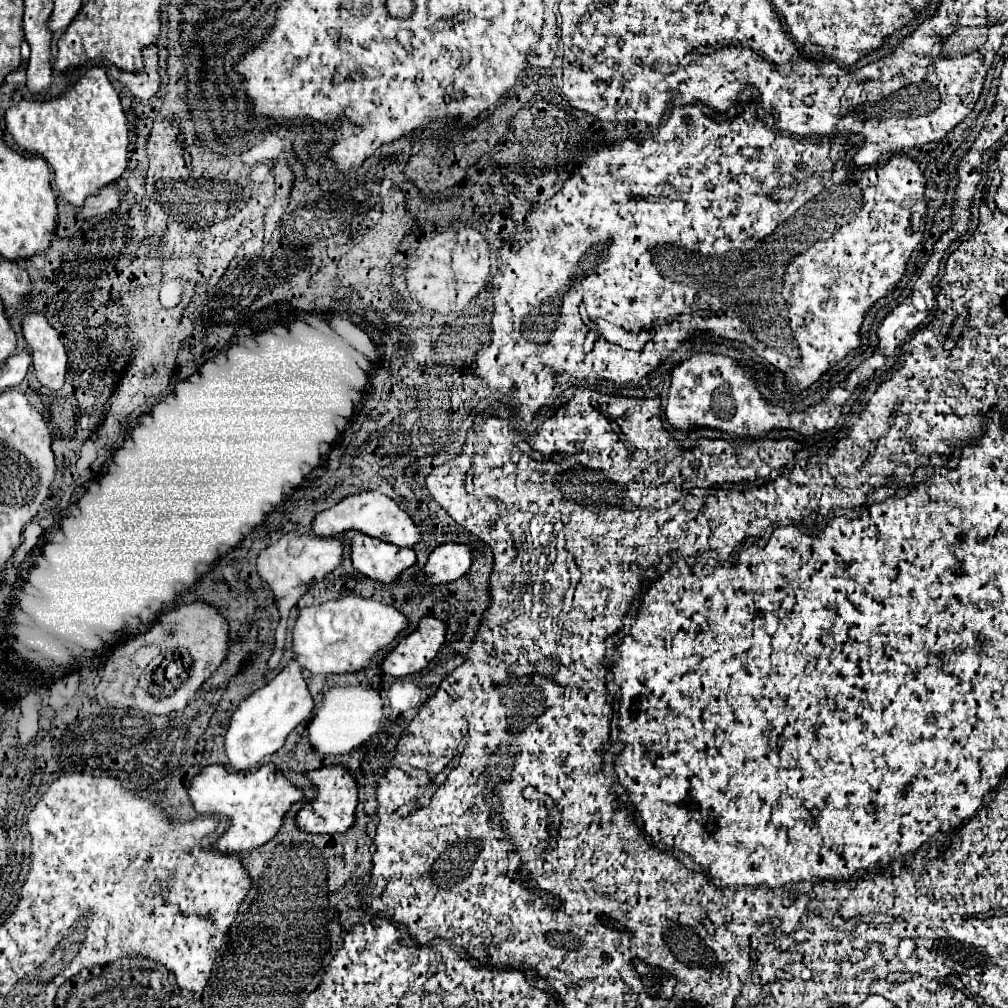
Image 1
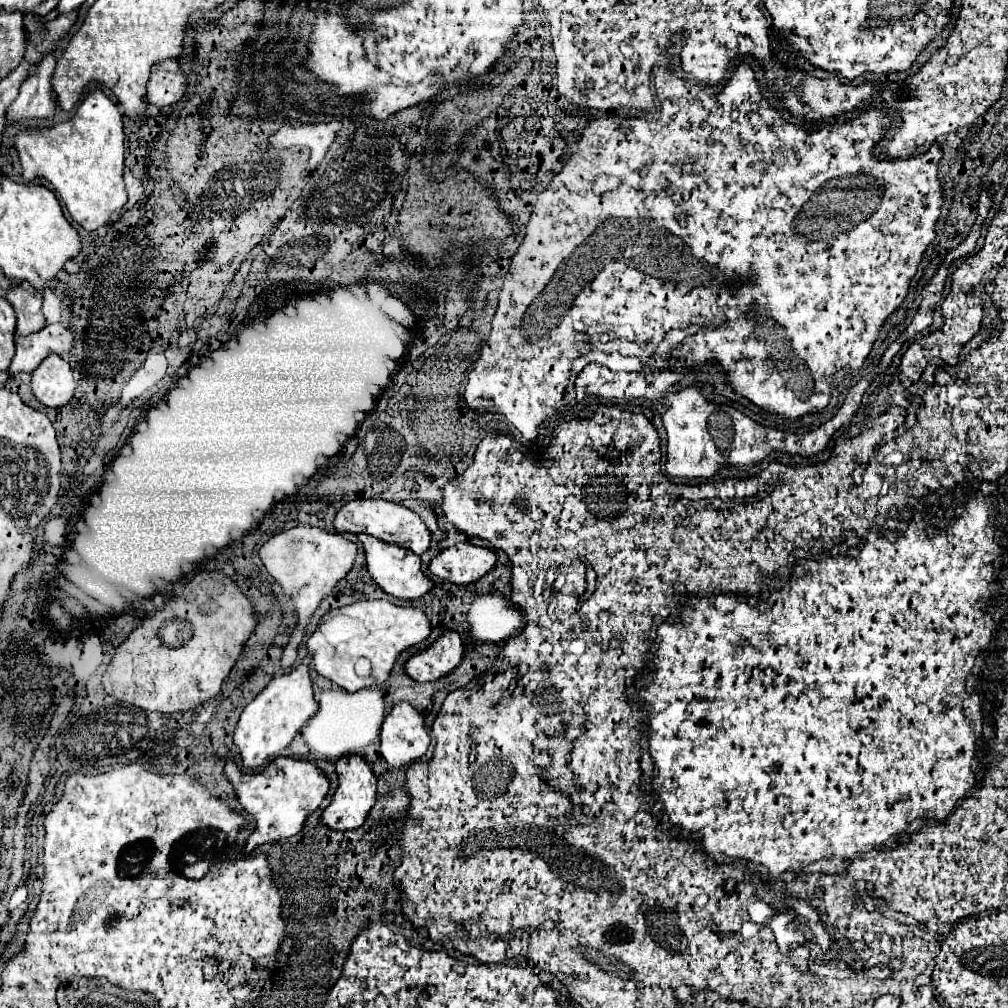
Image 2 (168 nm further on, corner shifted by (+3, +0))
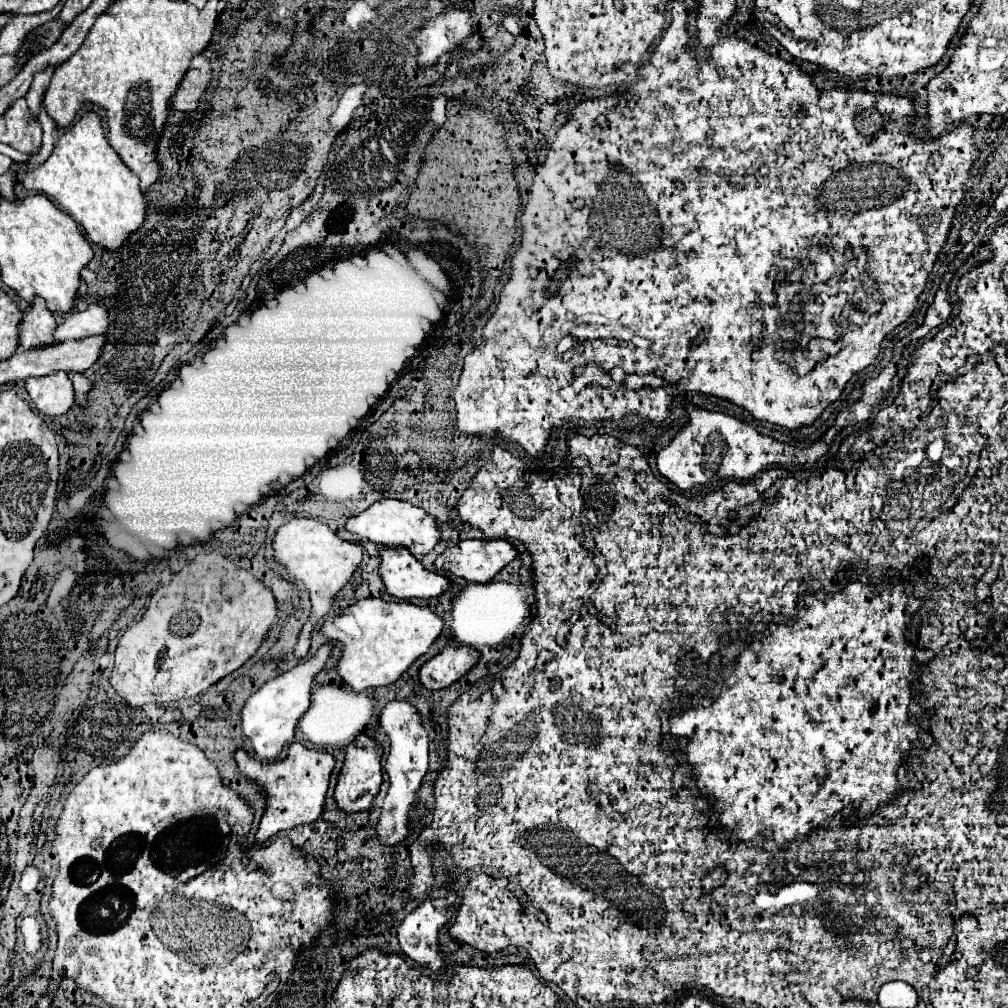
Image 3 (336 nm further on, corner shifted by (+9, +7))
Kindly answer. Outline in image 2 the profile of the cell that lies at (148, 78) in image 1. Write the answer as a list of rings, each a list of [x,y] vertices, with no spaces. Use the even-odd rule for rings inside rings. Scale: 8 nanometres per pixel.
[[[160,60],[152,68],[148,90],[146,90],[146,100],[160,108],[174,104],[184,94],[184,82],[186,78],[180,72],[176,60]]]

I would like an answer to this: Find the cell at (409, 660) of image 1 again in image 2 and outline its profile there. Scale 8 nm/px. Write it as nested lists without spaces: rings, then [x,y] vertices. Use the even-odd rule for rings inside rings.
[[[442,630],[434,644],[410,656],[404,664],[406,674],[416,682],[432,682],[448,674],[462,660],[462,640],[456,630]]]

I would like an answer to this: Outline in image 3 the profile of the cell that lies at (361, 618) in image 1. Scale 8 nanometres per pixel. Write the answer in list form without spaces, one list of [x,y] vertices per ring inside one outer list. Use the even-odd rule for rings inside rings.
[[[362,599],[344,609],[342,615],[328,619],[322,633],[344,645],[344,655],[338,663],[338,673],[344,683],[354,691],[364,691],[368,687],[388,687],[396,683],[418,657],[428,653],[442,629],[442,617],[428,607],[406,601]]]

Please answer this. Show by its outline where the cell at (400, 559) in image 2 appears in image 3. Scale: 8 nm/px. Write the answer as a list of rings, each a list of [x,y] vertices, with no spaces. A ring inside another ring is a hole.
[[[408,549],[380,551],[382,581],[386,591],[398,599],[434,599],[450,589],[450,581],[422,567]]]

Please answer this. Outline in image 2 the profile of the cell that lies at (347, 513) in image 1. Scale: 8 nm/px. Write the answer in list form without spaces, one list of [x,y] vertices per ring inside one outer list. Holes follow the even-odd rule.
[[[366,498],[366,500],[352,500],[348,504],[344,504],[338,514],[334,516],[334,528],[336,532],[344,534],[344,532],[352,532],[352,534],[370,534],[386,544],[396,544],[396,546],[404,546],[408,550],[412,550],[414,554],[422,554],[428,550],[430,546],[430,532],[426,528],[426,524],[420,520],[420,516],[416,516],[412,510],[388,502],[388,500],[380,500],[380,498]]]

